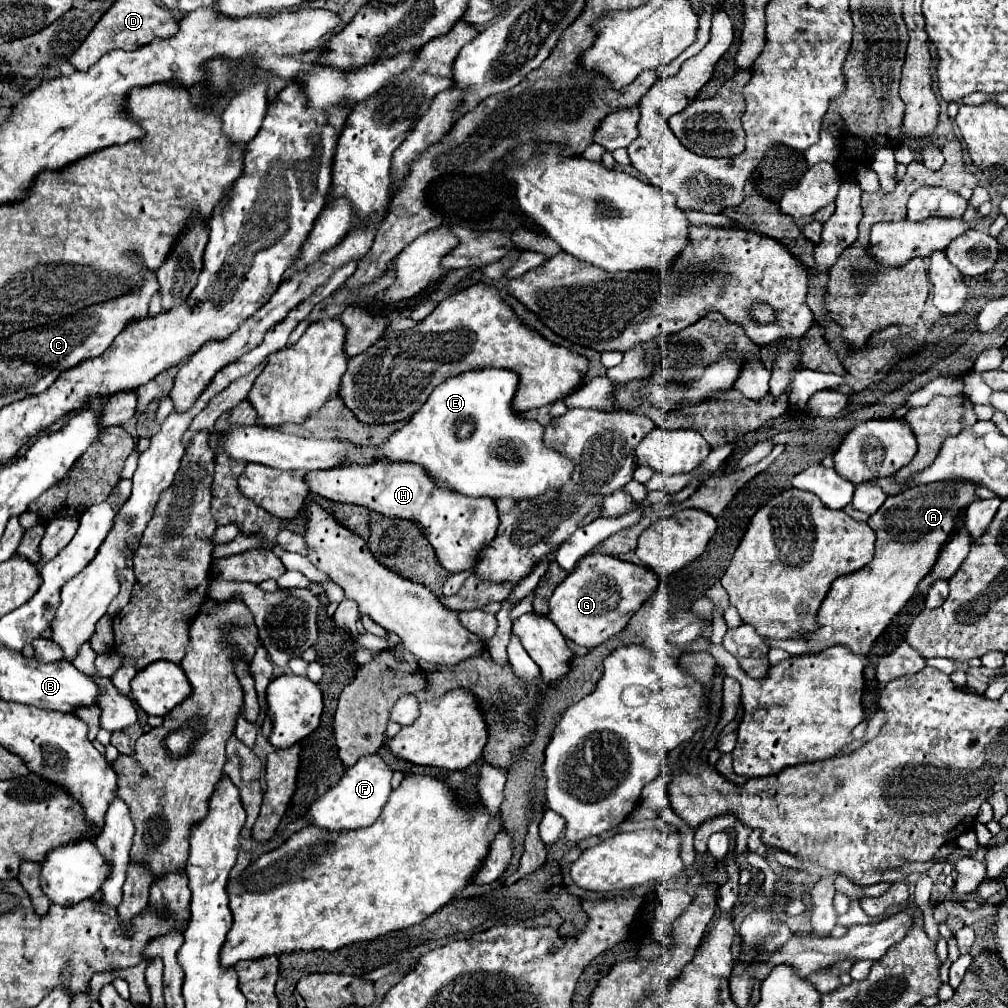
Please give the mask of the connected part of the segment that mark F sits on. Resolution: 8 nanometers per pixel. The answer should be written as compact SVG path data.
M378 753L358 757L358 761L346 769L338 785L326 791L320 799L316 799L306 815L312 825L320 825L330 831L338 829L350 831L350 829L360 829L364 825L372 825L372 821L376 821L376 817L382 813L392 793L390 779L392 779L392 769L384 763L384 759Z

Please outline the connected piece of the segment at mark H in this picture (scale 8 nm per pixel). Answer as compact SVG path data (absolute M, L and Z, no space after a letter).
M372 461L370 465L342 465L334 469L308 471L304 477L308 489L320 497L368 507L384 517L410 519L420 525L436 551L438 563L450 571L472 571L480 563L482 551L492 543L498 529L494 501L464 497L452 489L442 489L428 477L426 469L404 461Z

